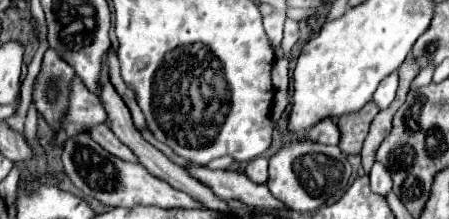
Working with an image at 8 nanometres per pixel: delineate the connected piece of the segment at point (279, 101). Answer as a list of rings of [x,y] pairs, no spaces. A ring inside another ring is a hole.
[[[279,90],[279,92],[275,94],[275,108],[273,108],[273,112],[271,112],[271,122],[273,122],[273,124],[281,118],[281,114],[283,114],[285,108],[287,108],[287,104],[289,104],[289,92],[287,92],[287,90]]]

